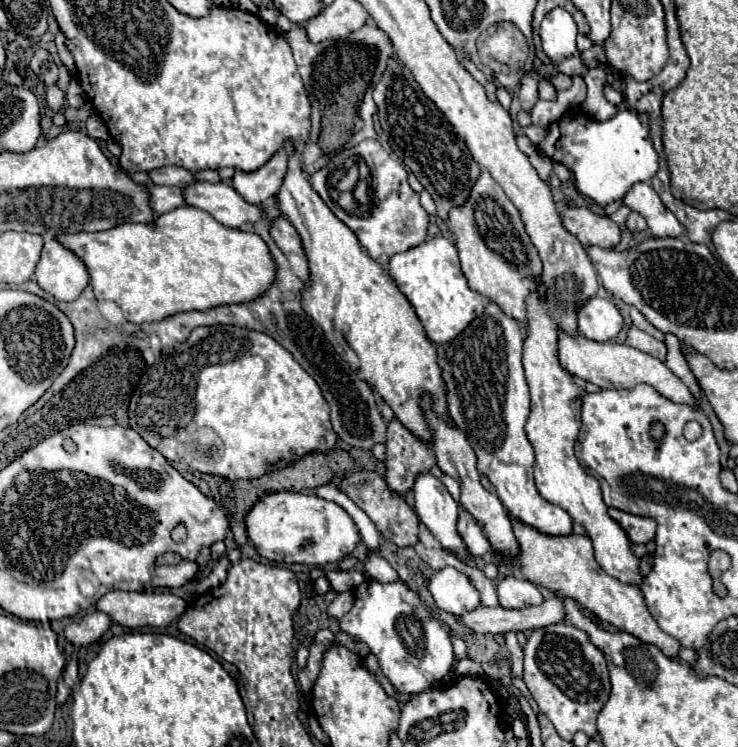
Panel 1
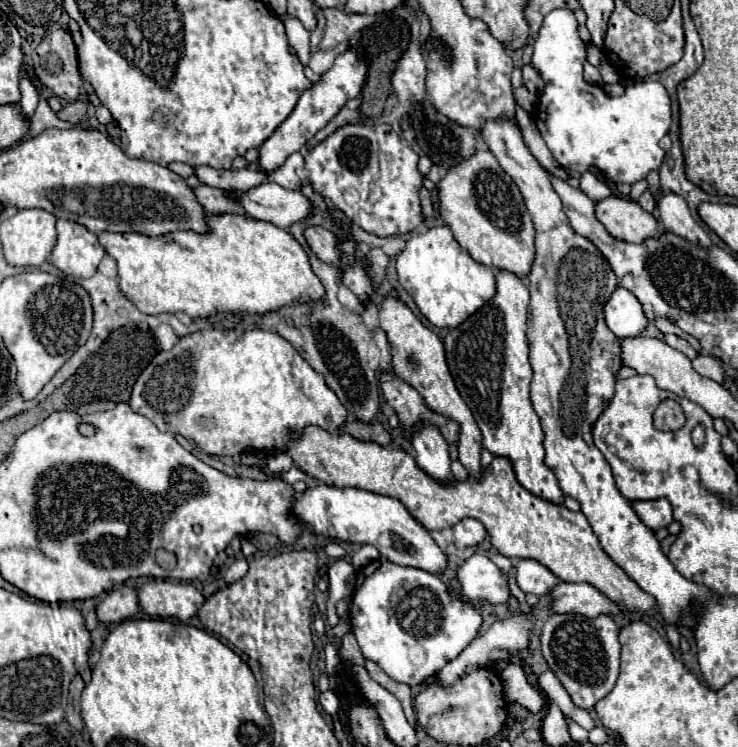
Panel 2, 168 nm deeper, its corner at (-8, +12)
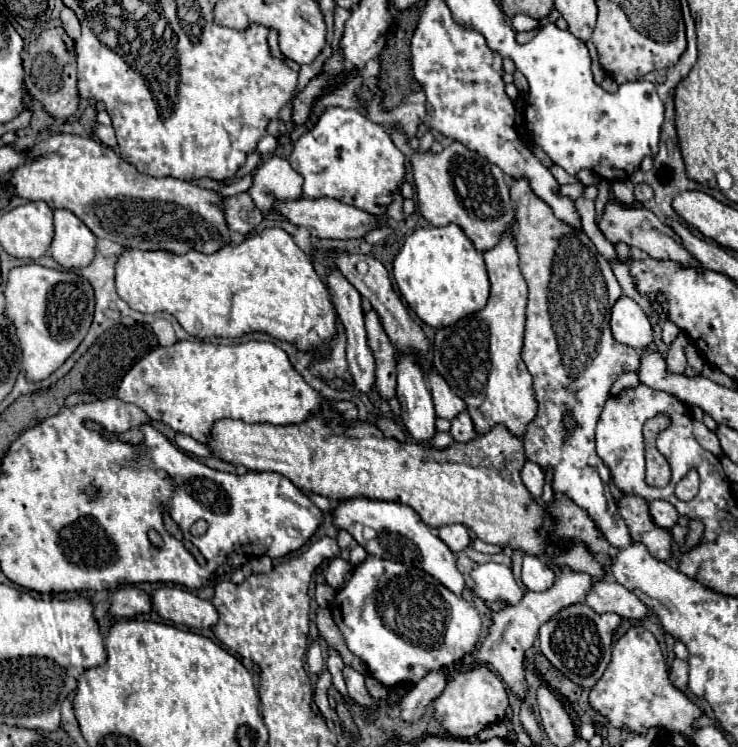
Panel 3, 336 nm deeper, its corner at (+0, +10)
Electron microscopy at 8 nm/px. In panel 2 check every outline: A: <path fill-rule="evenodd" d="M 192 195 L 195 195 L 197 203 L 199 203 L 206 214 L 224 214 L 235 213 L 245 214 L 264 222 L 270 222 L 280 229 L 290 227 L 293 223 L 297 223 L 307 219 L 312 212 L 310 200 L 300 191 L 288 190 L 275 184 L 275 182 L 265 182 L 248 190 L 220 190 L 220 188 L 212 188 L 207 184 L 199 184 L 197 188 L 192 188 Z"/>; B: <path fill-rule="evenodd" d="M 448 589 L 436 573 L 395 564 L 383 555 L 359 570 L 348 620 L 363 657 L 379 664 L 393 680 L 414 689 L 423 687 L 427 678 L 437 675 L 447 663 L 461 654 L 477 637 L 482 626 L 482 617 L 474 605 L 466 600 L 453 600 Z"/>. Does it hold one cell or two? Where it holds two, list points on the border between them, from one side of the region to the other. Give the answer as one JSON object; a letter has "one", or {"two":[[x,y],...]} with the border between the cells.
{"A":{"two":[[226,191],[225,193],[245,213]]},"B":"one"}

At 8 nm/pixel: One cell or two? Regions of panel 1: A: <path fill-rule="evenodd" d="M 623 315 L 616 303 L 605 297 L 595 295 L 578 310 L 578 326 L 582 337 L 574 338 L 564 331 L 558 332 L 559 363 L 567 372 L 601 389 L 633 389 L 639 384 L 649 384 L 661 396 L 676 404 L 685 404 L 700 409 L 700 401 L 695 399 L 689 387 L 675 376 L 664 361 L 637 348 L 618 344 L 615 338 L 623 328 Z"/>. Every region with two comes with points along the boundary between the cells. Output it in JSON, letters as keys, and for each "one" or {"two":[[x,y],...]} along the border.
{"A":{"two":[[582,337],[588,337],[596,341],[614,341]]}}

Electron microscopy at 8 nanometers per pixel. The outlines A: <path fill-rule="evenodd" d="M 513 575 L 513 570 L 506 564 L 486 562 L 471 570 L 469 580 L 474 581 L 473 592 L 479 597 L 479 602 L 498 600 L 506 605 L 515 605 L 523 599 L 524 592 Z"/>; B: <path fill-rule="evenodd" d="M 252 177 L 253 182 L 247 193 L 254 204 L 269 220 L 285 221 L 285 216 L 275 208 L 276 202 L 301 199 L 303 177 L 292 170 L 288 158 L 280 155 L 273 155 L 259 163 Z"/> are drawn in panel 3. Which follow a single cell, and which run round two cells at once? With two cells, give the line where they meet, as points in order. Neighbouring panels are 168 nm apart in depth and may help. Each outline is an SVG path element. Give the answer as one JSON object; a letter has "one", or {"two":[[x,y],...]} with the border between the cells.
{"A":"one","B":"one"}

